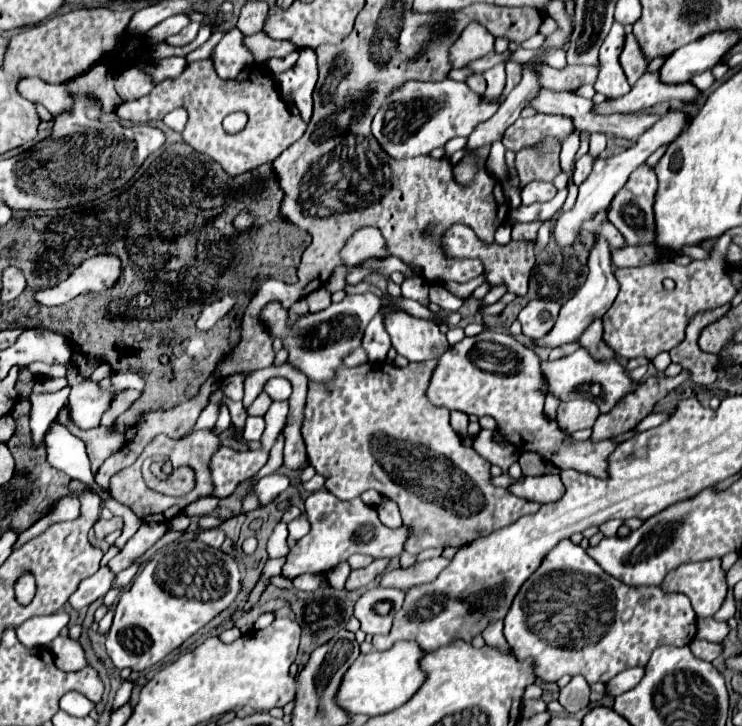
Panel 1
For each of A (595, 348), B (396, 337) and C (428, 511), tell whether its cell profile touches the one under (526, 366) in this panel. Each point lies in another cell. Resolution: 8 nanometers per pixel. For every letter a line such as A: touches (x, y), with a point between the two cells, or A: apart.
A: apart
B: touches (445, 351)
C: touches (427, 390)

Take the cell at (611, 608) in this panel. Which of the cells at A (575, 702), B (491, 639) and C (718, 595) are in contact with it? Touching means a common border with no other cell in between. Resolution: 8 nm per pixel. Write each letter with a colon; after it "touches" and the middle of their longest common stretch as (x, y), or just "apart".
A: touches (583, 677)
B: touches (504, 637)
C: touches (683, 595)

